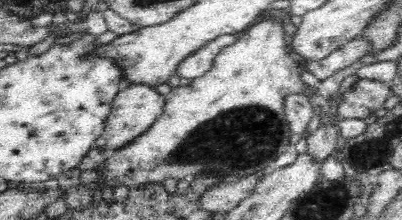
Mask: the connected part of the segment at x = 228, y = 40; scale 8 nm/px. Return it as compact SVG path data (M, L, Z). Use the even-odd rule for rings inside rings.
M222 35L211 40L179 64L177 75L181 78L188 78L188 80L196 80L206 76L212 70L216 57L220 56L226 48L230 48L236 39L237 35Z

